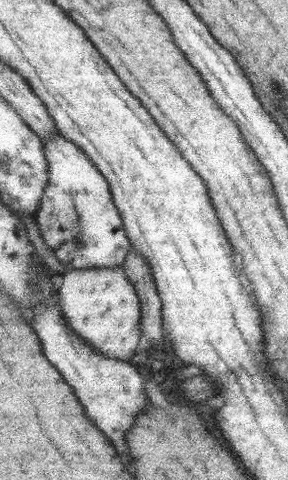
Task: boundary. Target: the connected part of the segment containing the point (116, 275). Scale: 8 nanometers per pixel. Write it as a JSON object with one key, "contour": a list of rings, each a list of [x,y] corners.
{"contour":[[[124,268],[71,270],[59,277],[60,308],[68,326],[92,348],[109,359],[133,357],[142,331],[141,298]]]}

